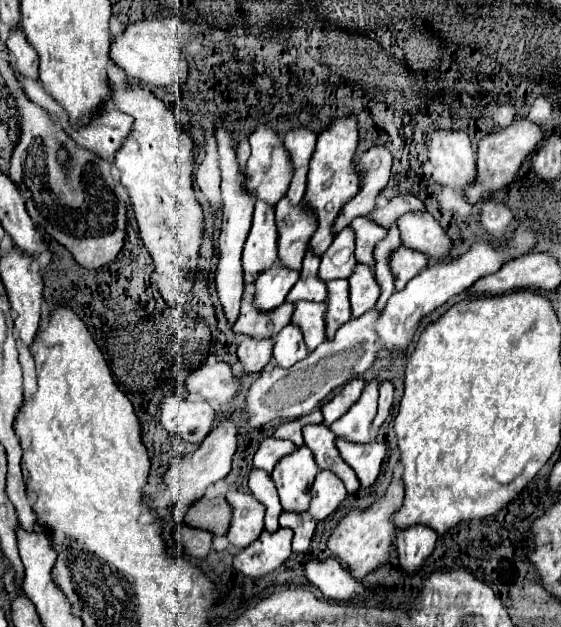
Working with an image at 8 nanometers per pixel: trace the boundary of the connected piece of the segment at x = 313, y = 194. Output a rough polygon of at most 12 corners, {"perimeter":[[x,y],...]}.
{"perimeter":[[356,118],[334,120],[310,160],[304,206],[316,212],[308,250],[360,190]]}

